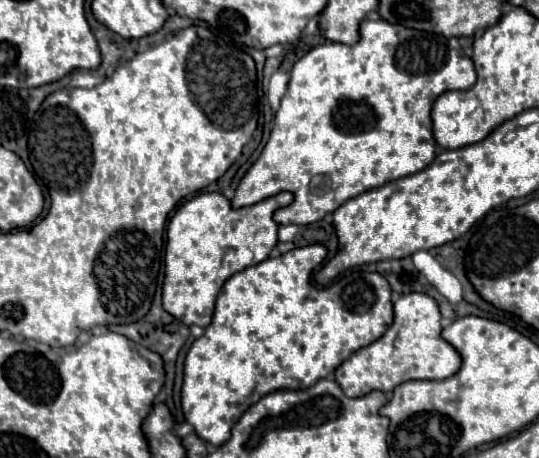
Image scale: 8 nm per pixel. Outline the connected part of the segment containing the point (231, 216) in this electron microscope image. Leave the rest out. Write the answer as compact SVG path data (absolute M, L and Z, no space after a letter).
M280 192L276 196L270 196L268 200L262 200L252 206L244 206L234 210L222 194L198 194L190 200L186 200L176 214L170 218L168 228L166 228L166 254L164 254L164 286L162 286L162 306L168 314L172 314L176 320L180 320L186 326L198 324L206 328L212 322L212 312L214 312L214 302L216 296L226 282L236 272L242 272L248 266L254 266L262 260L268 258L270 250L278 242L278 224L272 220L272 214L288 206L292 202L290 192Z

